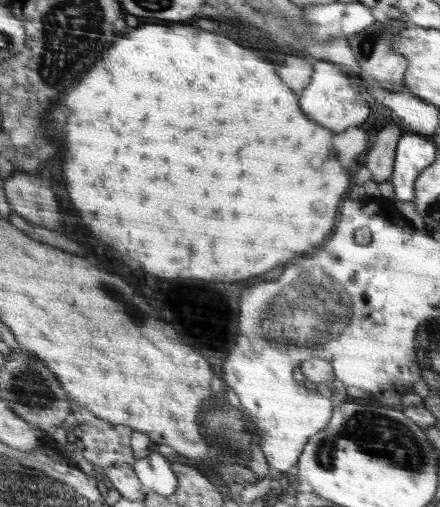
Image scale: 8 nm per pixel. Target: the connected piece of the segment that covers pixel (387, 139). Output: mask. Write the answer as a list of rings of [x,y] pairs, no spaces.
[[[392,121],[378,135],[372,135],[373,141],[367,151],[364,169],[370,171],[372,180],[378,184],[388,181],[392,176],[397,142],[402,135],[398,125]]]

